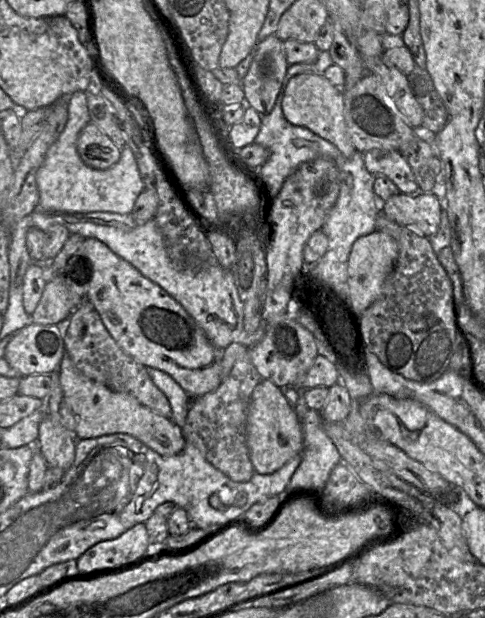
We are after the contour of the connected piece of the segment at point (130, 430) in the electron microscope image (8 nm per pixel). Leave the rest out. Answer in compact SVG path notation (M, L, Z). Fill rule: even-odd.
M65 353L58 368L65 401L75 416L75 435L90 439L114 433L129 434L164 457L179 454L186 440L182 430L170 418L159 415L139 403L134 397L115 392L84 376Z

